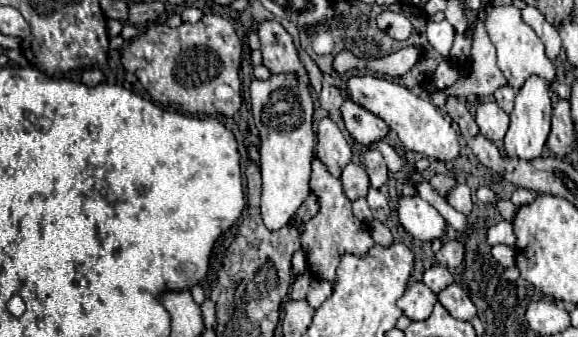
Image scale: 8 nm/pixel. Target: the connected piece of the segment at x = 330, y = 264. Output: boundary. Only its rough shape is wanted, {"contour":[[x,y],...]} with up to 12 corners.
{"contour":[[315,157],[321,209],[301,225],[313,277],[335,281],[341,255],[375,243],[341,179]]}

